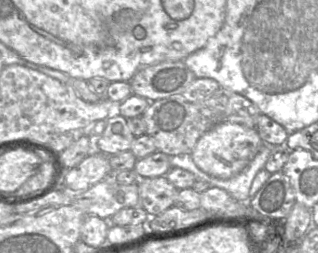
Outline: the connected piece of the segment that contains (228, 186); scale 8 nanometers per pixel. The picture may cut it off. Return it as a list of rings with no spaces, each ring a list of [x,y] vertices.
[[[264,144],[254,159],[240,173],[228,179],[210,177],[211,187],[219,187],[227,191],[236,201],[249,202],[249,191],[257,173],[265,168],[266,161],[273,146]]]

